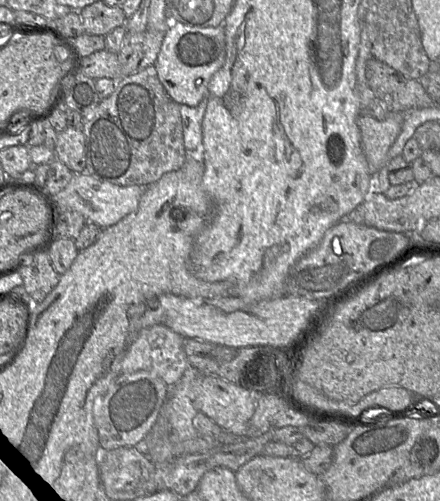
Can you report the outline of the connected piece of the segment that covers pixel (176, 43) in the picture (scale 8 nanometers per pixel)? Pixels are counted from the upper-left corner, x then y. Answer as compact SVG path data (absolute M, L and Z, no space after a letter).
M170 22L154 67L158 79L168 95L179 104L194 107L203 100L205 92L208 90L209 81L223 66L225 56L223 25L199 27Z

